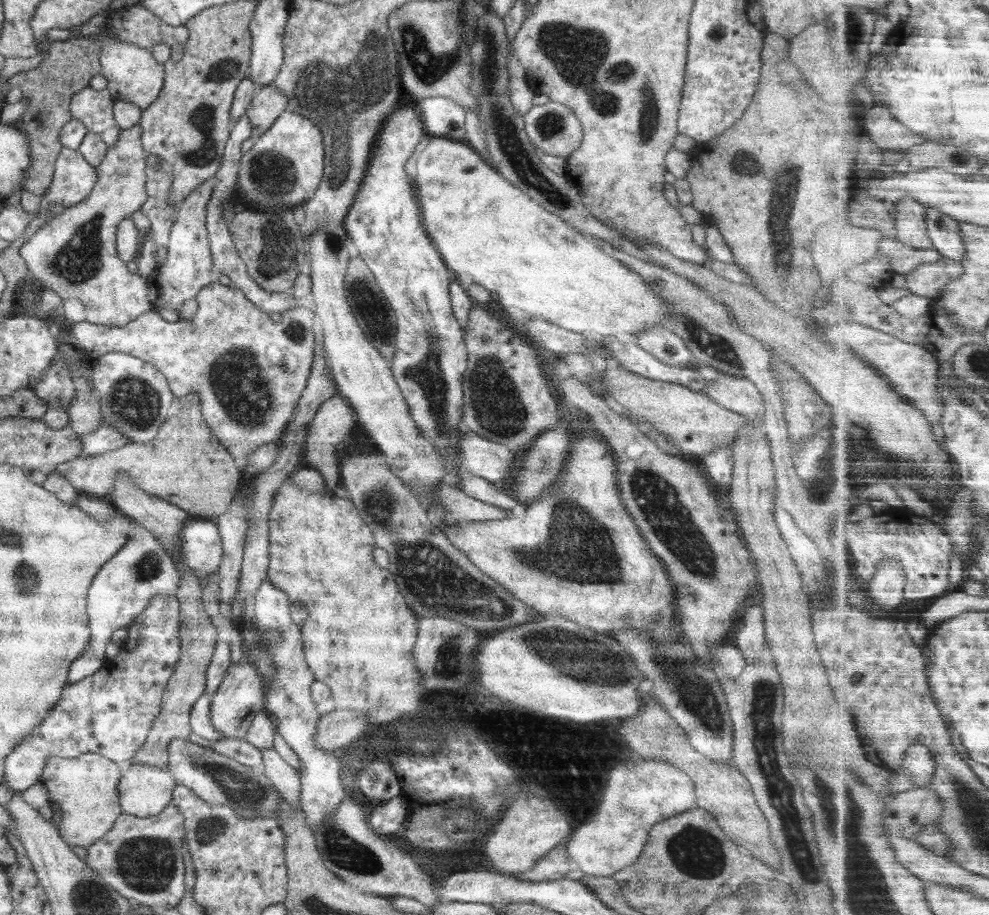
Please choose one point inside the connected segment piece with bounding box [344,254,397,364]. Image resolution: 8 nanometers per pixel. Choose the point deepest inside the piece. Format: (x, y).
(369, 305)

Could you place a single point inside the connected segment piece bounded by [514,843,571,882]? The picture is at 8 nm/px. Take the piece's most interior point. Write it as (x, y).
(555, 865)

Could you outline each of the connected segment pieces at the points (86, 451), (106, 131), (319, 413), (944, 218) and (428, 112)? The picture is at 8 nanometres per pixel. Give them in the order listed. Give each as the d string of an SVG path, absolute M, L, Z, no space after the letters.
M100 426L94 429L93 432L81 434L79 435L79 440L81 440L83 448L82 456L110 452L128 443L132 443L129 440L129 436L114 430L111 426Z
M89 86L70 98L71 116L82 122L87 131L100 136L108 147L114 146L123 132L113 118L113 102L107 88L96 91Z
M339 392L325 400L316 411L314 418L309 425L307 442L304 449L306 450L306 460L308 467L316 469L325 480L327 489L332 492L340 482L339 470L340 460L348 452L352 443L352 428L356 424L356 416L349 402Z
M929 207L927 223L935 248L947 258L963 261L968 247L962 235L961 222L937 208Z
M430 97L421 99L417 106L426 134L465 142L465 110L454 100Z

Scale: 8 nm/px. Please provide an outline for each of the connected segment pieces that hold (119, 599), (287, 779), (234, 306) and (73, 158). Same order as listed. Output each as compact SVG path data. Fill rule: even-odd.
M128 518L126 525L129 529L128 540L122 545L120 551L103 564L104 570L100 570L96 574L96 578L93 578L90 586L87 595L87 616L91 630L90 644L88 644L88 648L84 650L84 653L72 663L72 666L69 666L68 680L70 683L86 680L94 673L103 670L104 661L106 661L103 660L106 645L111 642L116 631L120 629L126 630L132 624L134 617L138 616L150 605L152 596L158 594L176 596L178 589L180 589L178 567L175 565L175 560L171 557L171 554L161 545L161 542L134 519Z
M273 748L262 749L262 769L278 792L283 802L295 811L301 808L301 782L297 770L290 766Z
M218 280L201 288L195 299L199 305L196 315L191 319L179 318L176 322L168 322L156 310L152 310L121 327L91 322L73 323L70 334L82 354L92 361L109 352L123 352L152 363L167 379L174 396L180 398L195 392L201 402L202 416L212 434L233 458L242 461L259 446L280 439L292 420L315 357L312 323L316 316L311 309L300 304L281 313L281 321L272 321L269 313L248 300L240 289L221 284Z
M62 147L50 186L44 194L44 203L70 207L82 202L96 184L96 169L88 165L82 154L72 148Z

